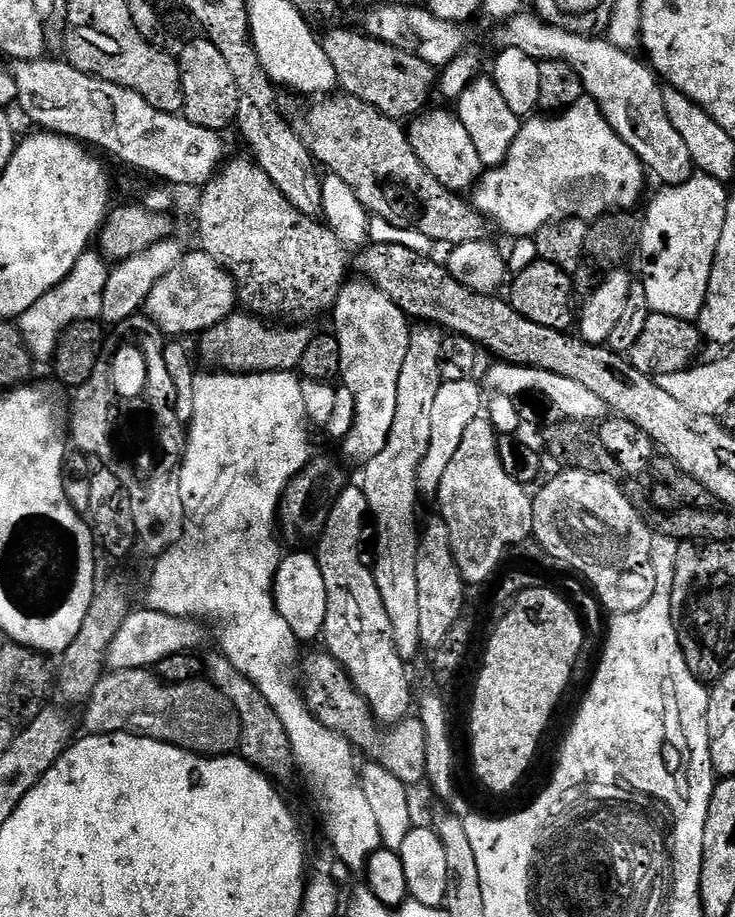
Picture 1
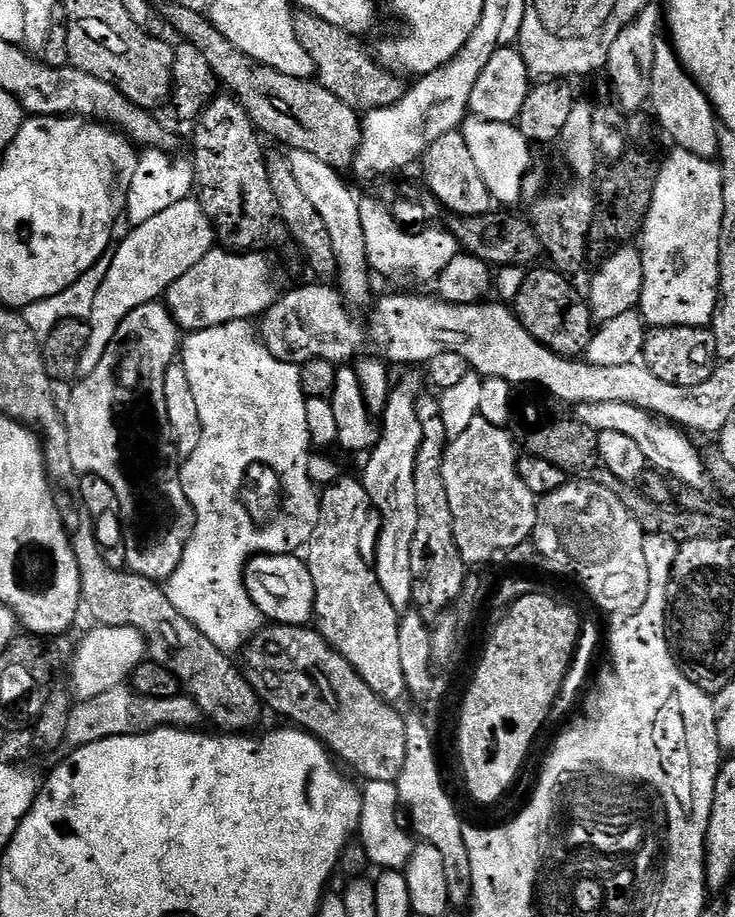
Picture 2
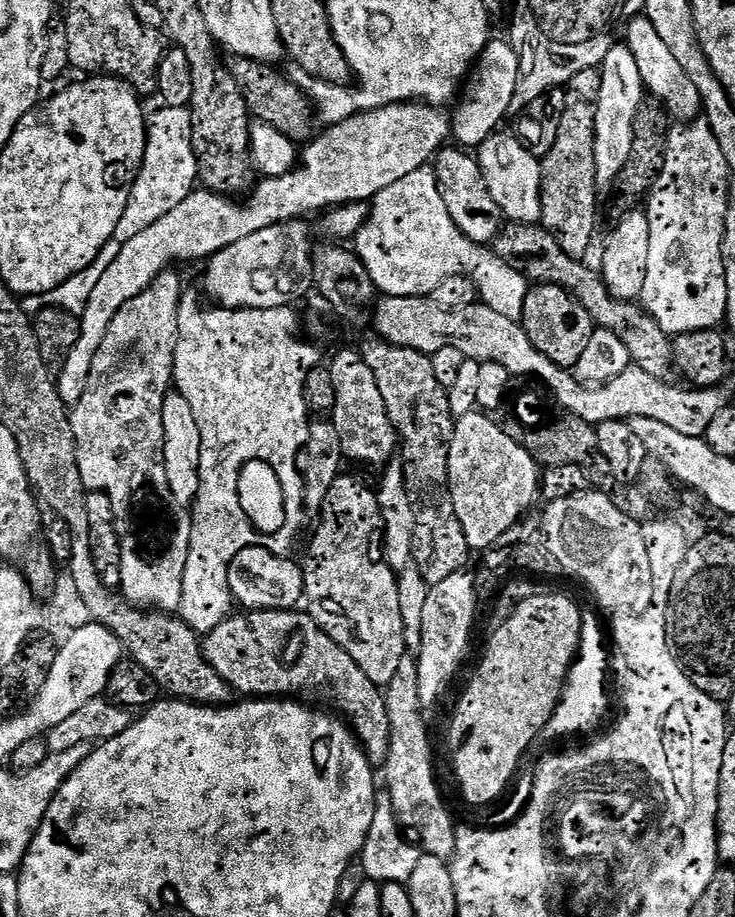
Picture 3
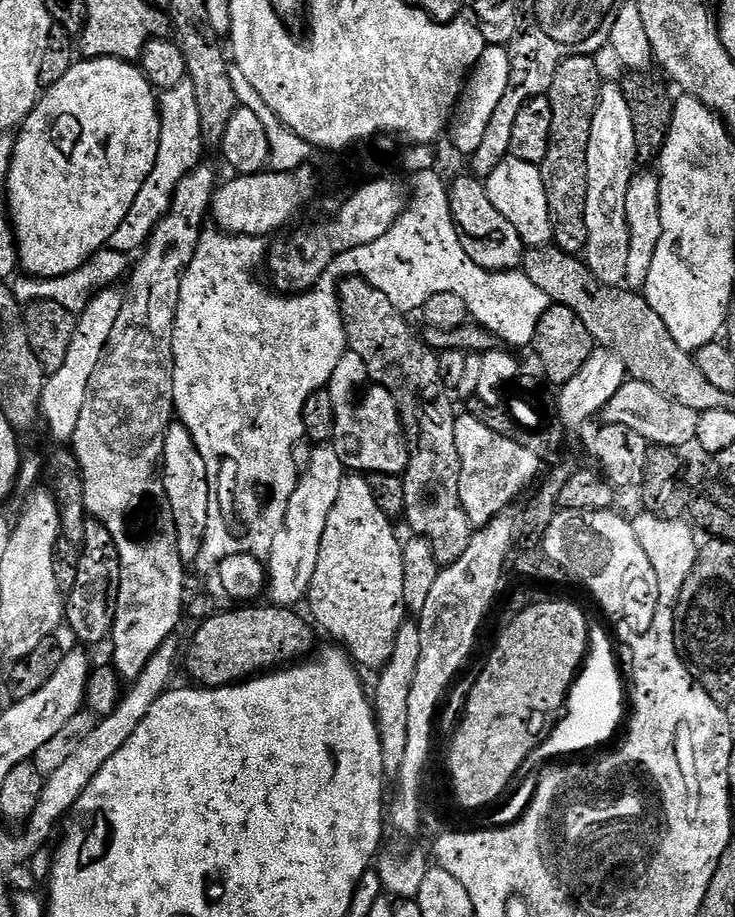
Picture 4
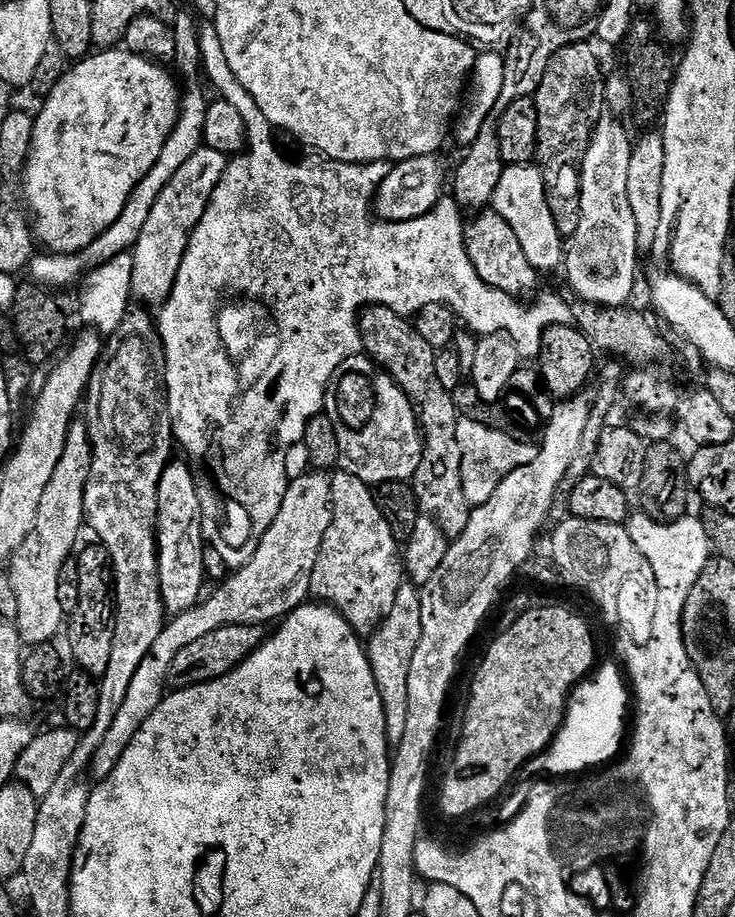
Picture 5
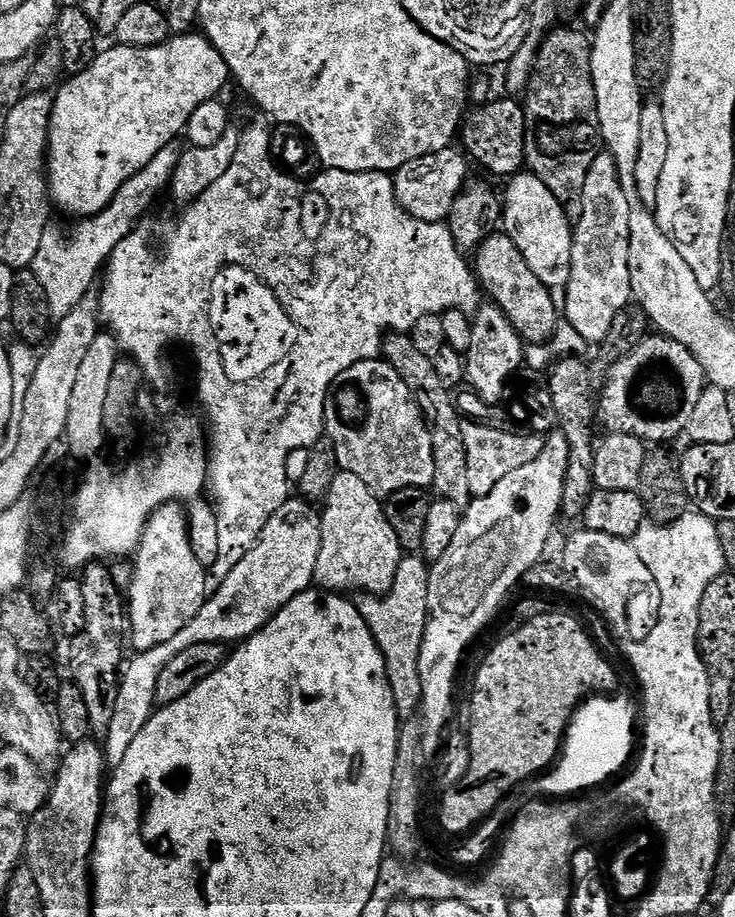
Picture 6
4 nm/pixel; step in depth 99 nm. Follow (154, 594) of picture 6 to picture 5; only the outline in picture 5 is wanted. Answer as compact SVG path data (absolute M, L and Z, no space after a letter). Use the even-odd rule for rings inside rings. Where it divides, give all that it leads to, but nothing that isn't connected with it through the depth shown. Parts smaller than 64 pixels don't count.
M169 463L167 470L158 482L158 518L156 519L156 553L158 554L158 578L160 593L164 599L164 611L168 614L179 614L196 607L202 599L204 584L206 585L206 537L204 519L200 504L200 484L196 476L184 464Z

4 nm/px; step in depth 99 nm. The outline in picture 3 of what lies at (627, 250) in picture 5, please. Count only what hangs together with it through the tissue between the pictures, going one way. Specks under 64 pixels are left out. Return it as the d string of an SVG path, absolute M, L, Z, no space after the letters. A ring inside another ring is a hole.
M618 42L606 54L603 64L599 67L602 78L602 90L598 102L598 118L596 119L596 141L594 142L594 162L596 163L597 189L611 189L620 178L620 171L630 162L630 150L634 146L634 118L638 114L641 104L646 100L646 89L642 82L642 74L638 74L638 62L634 62L634 54L627 43Z

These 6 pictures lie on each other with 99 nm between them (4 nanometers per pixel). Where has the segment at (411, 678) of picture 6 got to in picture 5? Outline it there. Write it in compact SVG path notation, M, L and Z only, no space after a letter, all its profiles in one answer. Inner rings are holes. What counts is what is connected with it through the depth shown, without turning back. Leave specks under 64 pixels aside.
M405 582L394 598L394 610L390 610L375 632L367 639L368 661L374 670L374 682L378 682L378 694L382 696L382 710L386 710L386 734L389 745L402 742L406 734L406 722L410 715L410 662L414 662L414 650L422 642L421 589Z

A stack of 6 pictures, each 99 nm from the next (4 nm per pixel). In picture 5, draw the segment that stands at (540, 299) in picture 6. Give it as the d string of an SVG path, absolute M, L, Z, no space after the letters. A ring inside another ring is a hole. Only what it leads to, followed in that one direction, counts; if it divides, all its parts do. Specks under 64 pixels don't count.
M484 210L473 216L476 217L464 225L464 245L478 278L482 278L486 286L517 298L523 297L523 292L535 293L538 273L526 259L514 230L510 230L510 222L506 222L506 218L502 218L495 210Z

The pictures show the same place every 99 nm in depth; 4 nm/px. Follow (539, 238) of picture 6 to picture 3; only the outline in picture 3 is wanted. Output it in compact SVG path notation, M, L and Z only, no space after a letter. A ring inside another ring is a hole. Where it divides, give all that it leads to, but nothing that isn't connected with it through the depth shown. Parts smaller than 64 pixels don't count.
M493 134L478 149L480 169L486 178L490 198L504 211L505 221L514 224L541 223L542 198L540 197L540 160L515 135Z

